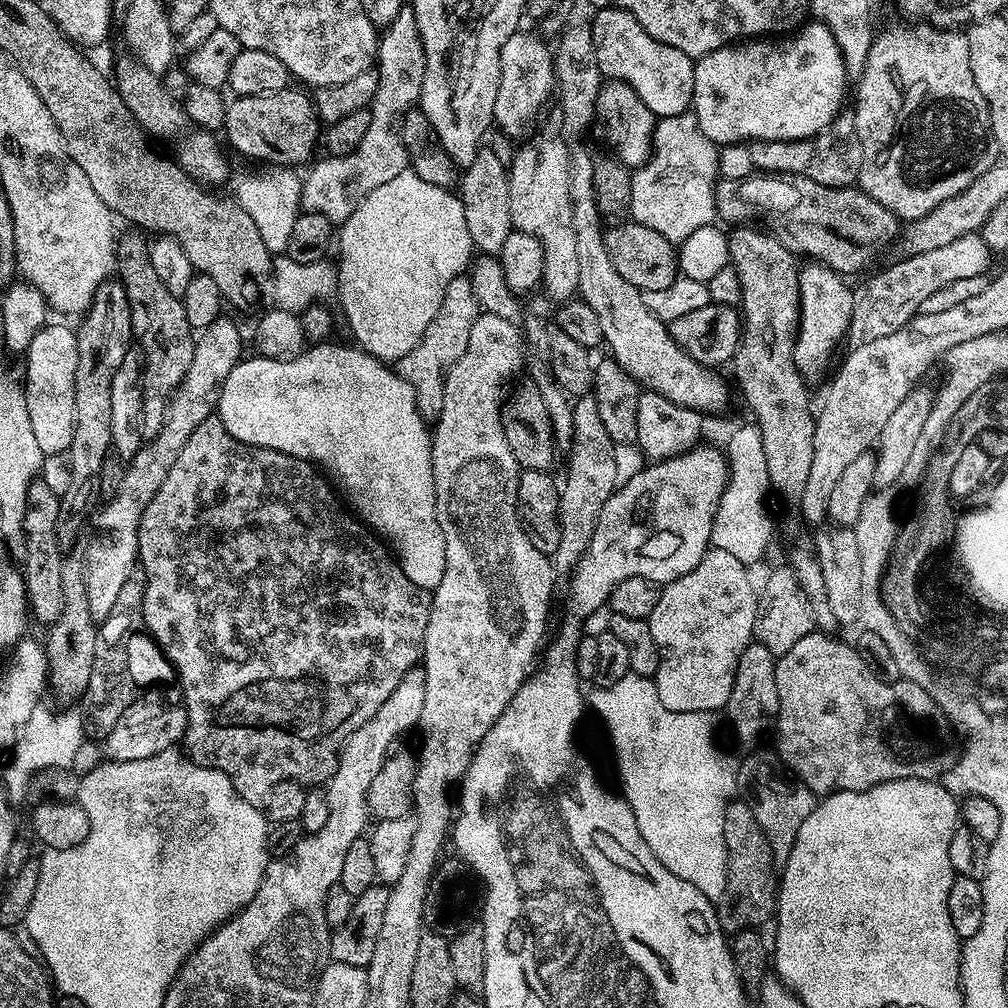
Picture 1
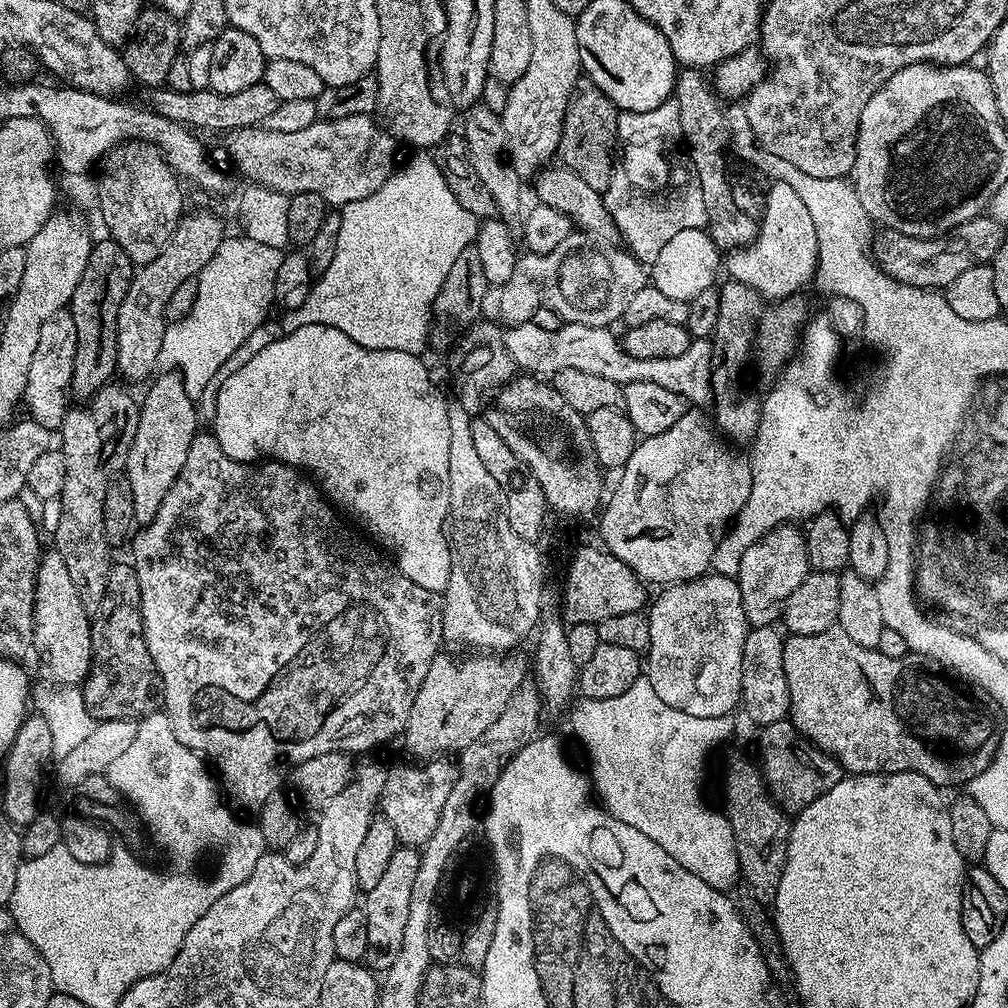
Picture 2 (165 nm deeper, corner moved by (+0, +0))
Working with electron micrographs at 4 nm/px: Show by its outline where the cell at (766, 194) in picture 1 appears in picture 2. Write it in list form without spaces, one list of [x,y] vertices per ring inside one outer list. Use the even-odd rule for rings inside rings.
[[[991,215],[975,216],[970,222],[959,224],[954,231],[934,240],[910,238],[887,230],[871,241],[870,248],[881,270],[897,280],[899,284],[909,284],[915,288],[946,290],[954,278],[959,278],[966,270],[979,264],[991,264],[1006,239],[1005,225],[993,220]]]

